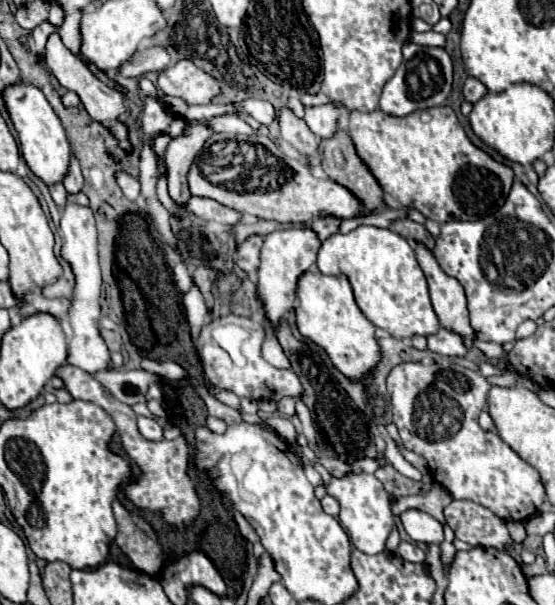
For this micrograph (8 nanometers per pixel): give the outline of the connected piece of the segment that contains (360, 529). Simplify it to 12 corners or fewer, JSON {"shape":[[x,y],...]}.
{"shape":[[369,473],[331,479],[339,523],[367,555],[393,529],[391,497]]}

